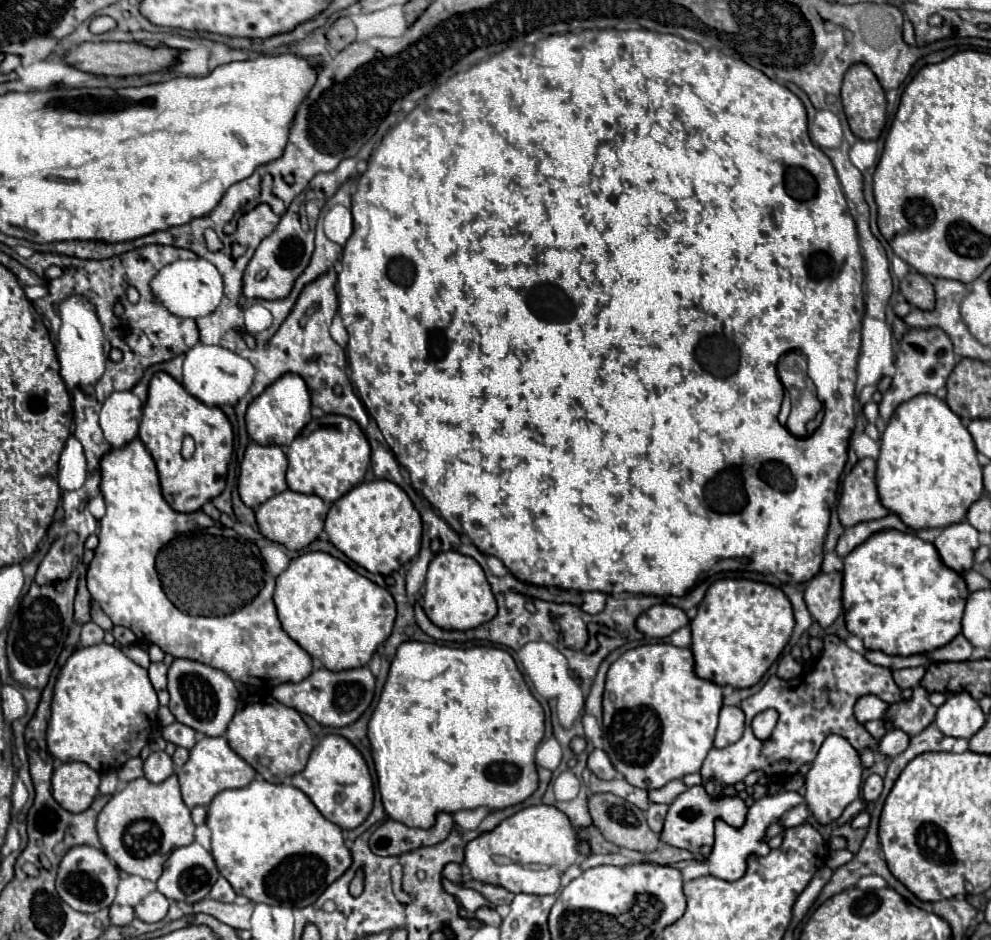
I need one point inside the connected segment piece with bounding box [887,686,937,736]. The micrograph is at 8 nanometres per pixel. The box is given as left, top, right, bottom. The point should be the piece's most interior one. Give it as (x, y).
(913, 716)

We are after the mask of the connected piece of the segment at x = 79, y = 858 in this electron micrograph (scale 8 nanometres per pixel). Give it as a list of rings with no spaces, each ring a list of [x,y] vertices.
[[[91,846],[71,848],[63,856],[57,870],[57,894],[77,912],[99,912],[103,908],[109,908],[115,900],[117,884],[119,884],[119,870],[115,862],[111,862],[103,850]]]

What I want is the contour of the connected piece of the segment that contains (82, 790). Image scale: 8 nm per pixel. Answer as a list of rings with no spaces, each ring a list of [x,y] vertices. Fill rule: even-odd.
[[[83,762],[61,764],[53,772],[53,798],[69,812],[85,812],[99,794],[99,774]]]

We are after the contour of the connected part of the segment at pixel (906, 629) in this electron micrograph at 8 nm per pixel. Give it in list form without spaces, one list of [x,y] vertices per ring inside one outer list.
[[[883,530],[859,544],[843,560],[843,610],[851,634],[863,640],[867,650],[881,650],[891,656],[911,656],[933,652],[961,632],[961,618],[967,600],[967,586],[961,574],[943,566],[933,544],[923,542],[913,532]]]

